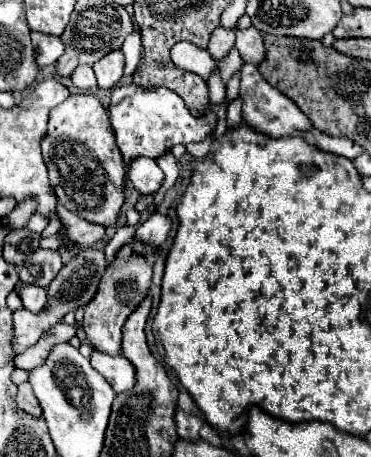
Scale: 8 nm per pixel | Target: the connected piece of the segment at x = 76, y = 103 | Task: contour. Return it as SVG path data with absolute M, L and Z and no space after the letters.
M69 95L61 105L53 107L49 113L49 129L41 141L45 165L49 169L49 181L59 197L61 205L65 205L71 213L83 217L85 221L99 223L103 227L111 227L117 223L119 211L125 203L125 165L119 147L115 145L115 135L109 123L109 117L95 95Z

